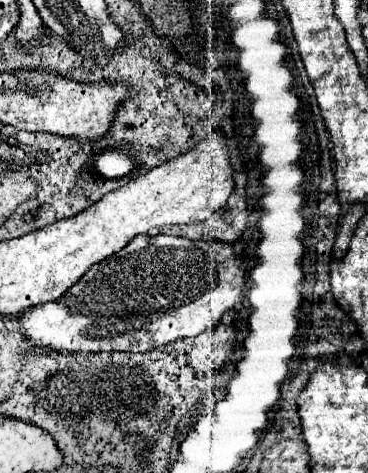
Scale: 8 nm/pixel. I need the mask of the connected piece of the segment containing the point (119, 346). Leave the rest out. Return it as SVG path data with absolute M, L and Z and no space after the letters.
M138 235L122 251L118 251L110 259L92 265L86 271L86 275L74 287L70 287L58 301L52 301L52 303L46 303L46 305L38 305L36 309L30 309L30 311L22 313L20 319L18 319L18 329L24 333L24 337L34 341L36 345L50 347L50 349L60 351L60 353L100 353L100 351L142 351L142 353L146 353L146 351L150 351L154 347L168 345L170 341L186 339L186 337L196 337L196 335L204 333L206 329L216 327L220 323L224 311L234 309L234 305L240 303L238 295L244 289L244 283L246 283L244 255L234 253L234 247L230 243L226 243L226 241L218 241L218 239L212 239L212 241L192 241L192 239L174 237L174 235L156 235L156 237Z

